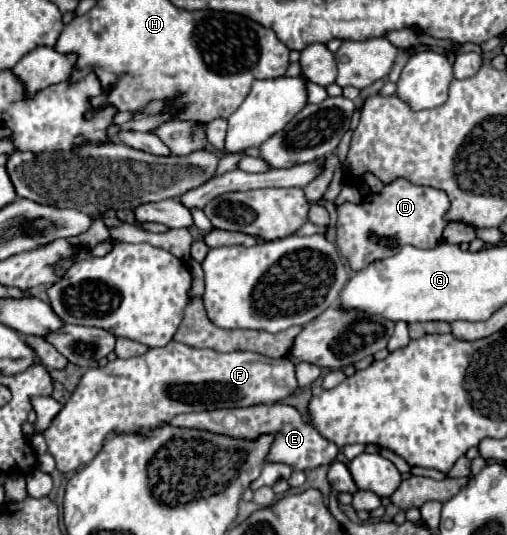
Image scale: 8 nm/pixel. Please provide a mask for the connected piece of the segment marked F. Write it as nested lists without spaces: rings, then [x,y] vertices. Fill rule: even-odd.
[[[170,341],[166,347],[150,349],[144,355],[130,359],[114,359],[104,367],[96,367],[84,373],[76,391],[56,415],[56,421],[44,431],[48,453],[56,461],[56,469],[62,473],[76,471],[88,465],[102,449],[108,433],[130,433],[138,429],[152,429],[160,423],[168,423],[180,413],[214,411],[220,407],[248,407],[258,403],[278,403],[296,391],[294,363],[288,359],[270,359],[260,353],[232,351],[218,353],[214,349],[192,349],[184,343]]]

